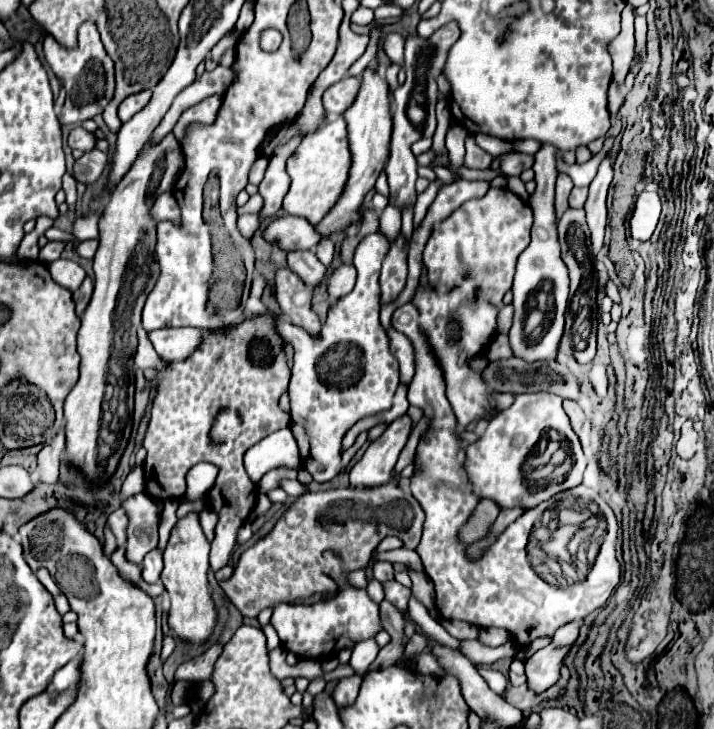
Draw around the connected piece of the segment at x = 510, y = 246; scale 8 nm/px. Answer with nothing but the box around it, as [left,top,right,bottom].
[422,189,530,305]

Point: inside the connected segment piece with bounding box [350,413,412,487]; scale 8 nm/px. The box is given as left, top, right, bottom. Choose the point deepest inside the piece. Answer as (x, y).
(375, 467)

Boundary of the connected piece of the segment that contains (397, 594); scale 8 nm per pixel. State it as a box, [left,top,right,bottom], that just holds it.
[382,581,410,623]

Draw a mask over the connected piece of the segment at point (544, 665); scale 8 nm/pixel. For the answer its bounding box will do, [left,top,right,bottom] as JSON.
[524,647,570,695]

